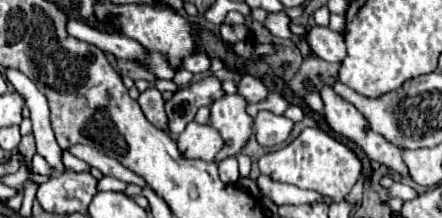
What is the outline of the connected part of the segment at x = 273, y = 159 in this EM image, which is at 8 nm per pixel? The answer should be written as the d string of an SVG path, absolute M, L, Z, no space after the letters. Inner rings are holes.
M305 128L291 144L261 156L259 170L275 182L315 190L333 202L343 202L361 174L361 160L349 146L335 140L333 136L327 136L327 132L321 128Z

